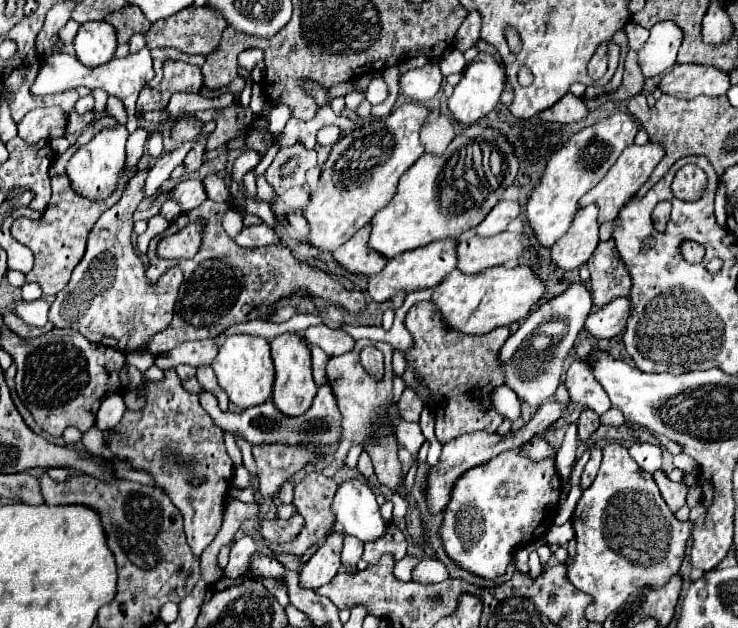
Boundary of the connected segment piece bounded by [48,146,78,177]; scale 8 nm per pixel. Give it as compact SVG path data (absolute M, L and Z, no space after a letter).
M70 146L70 148L64 154L57 156L54 163L50 165L50 168L48 171L49 176L52 177L58 174L65 173L67 162L74 154L74 152L76 152L76 150L78 150L78 147Z

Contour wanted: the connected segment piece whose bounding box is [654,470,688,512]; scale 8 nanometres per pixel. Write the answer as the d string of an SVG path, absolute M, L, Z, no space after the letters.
M656 470L656 472L654 472L654 480L656 480L658 488L660 488L662 498L666 500L666 504L668 504L668 508L670 508L672 512L676 512L678 508L682 508L682 506L686 504L686 492L688 492L686 484L676 484L676 482L672 482L672 480L666 476L664 470Z

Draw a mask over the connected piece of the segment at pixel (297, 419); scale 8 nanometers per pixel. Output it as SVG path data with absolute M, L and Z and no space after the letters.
M328 384L320 386L314 400L312 400L312 406L308 408L308 412L300 414L300 416L286 416L282 414L272 402L266 402L266 404L260 404L260 406L252 406L252 408L246 408L242 414L236 414L236 412L222 412L220 406L218 406L218 400L214 394L210 392L204 392L200 394L200 400L202 400L202 406L206 406L206 412L212 416L214 424L220 426L222 430L230 432L232 436L240 436L244 438L246 442L250 442L250 446L258 446L258 444L290 444L290 446L304 446L304 444L314 444L314 446L332 446L332 444L338 444L340 438L342 438L342 414L338 410L338 402L334 398L334 392L332 388L328 388Z

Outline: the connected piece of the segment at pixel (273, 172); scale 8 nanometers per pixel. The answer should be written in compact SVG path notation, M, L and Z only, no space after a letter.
M298 142L290 148L278 150L264 176L280 196L292 186L304 186L304 174L312 166L316 166L316 152L310 152L304 144Z

